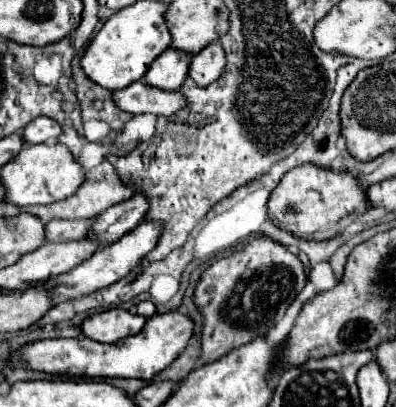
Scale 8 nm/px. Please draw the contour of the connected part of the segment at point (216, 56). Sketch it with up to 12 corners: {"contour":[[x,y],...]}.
{"contour":[[212,42],[190,58],[188,76],[198,86],[220,78],[226,54]]}

